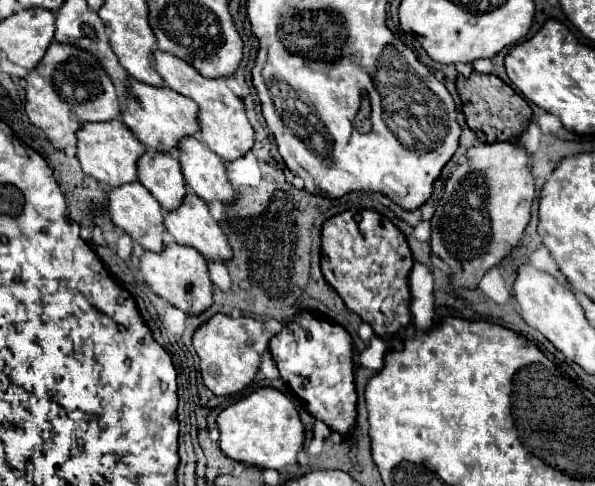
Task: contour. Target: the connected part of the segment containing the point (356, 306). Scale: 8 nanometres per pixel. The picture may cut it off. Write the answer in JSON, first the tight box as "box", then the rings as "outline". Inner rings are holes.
{"box":[321,210,413,338],"outline":[[[371,210],[343,212],[323,224],[321,242],[323,276],[351,312],[367,322],[379,338],[393,336],[409,326],[409,272],[413,256],[405,236],[387,218]]]}

